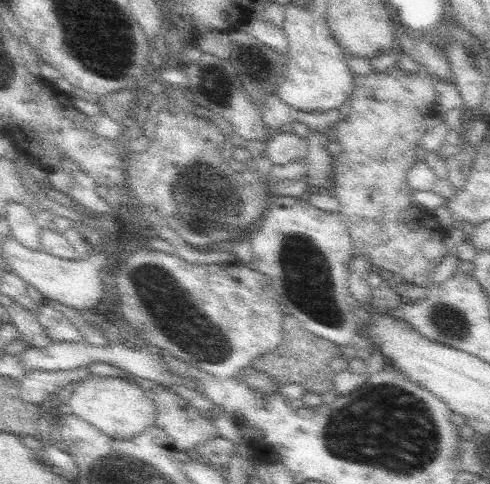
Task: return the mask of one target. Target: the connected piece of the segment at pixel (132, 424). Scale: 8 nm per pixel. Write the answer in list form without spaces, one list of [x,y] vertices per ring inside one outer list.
[[[93,375],[91,379],[79,383],[73,389],[65,411],[77,415],[77,419],[83,419],[85,423],[93,425],[97,431],[111,437],[113,441],[125,441],[125,439],[137,437],[139,433],[147,431],[149,427],[153,427],[157,409],[155,409],[153,399],[139,385],[135,385],[123,377]]]

